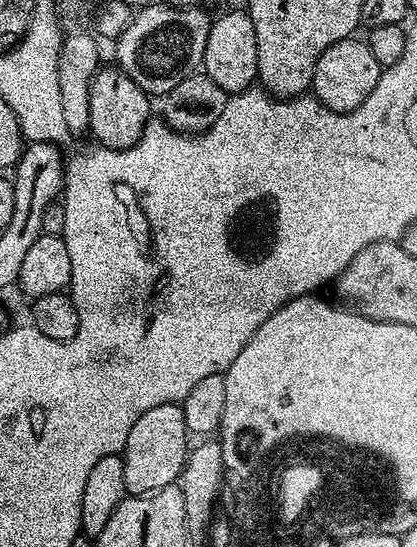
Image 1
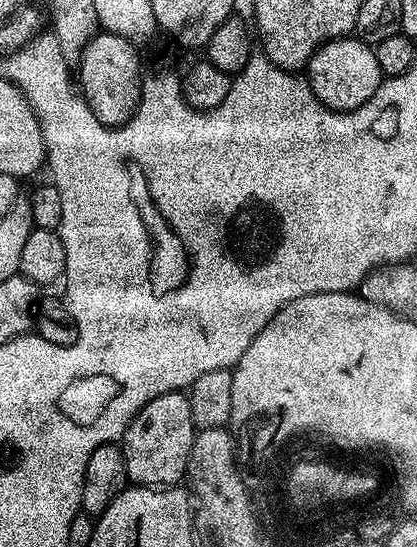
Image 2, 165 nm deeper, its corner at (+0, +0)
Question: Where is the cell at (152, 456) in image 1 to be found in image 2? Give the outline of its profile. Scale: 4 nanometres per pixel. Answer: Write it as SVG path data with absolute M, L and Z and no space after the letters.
M183 391L167 392L142 406L122 437L129 481L145 488L179 485L185 479L187 462L197 433L198 429L191 416L191 402Z

